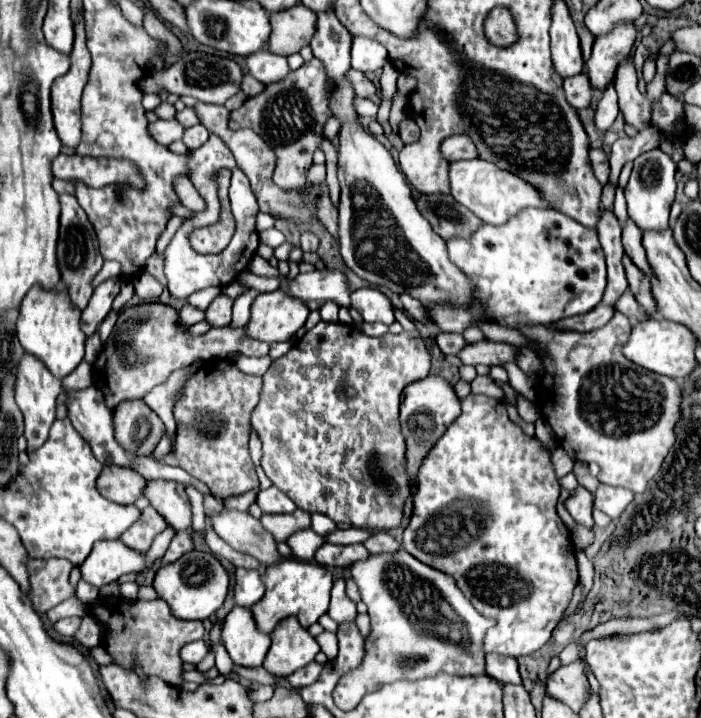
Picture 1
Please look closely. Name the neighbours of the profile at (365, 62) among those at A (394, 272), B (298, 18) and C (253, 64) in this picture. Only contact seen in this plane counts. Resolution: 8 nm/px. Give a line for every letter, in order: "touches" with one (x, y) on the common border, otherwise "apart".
A: touches (350, 52)
B: apart
C: apart

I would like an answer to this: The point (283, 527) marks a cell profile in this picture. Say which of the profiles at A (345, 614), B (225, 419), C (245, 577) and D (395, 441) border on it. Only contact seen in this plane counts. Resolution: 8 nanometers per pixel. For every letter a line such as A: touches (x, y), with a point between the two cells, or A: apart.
A: apart
B: apart
C: apart
D: touches (303, 509)

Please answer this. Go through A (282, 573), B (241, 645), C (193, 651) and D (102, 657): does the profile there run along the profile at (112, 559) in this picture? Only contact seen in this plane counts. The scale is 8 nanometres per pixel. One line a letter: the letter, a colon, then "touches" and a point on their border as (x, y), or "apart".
A: apart
B: apart
C: apart
D: apart

